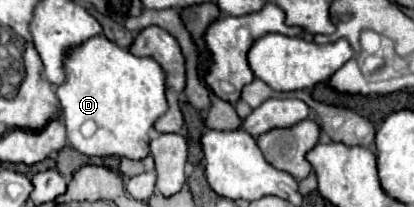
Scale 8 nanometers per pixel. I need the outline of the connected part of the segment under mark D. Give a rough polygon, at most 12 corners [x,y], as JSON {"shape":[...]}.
{"shape":[[104,34],[56,96],[86,156],[150,154],[166,74]]}

